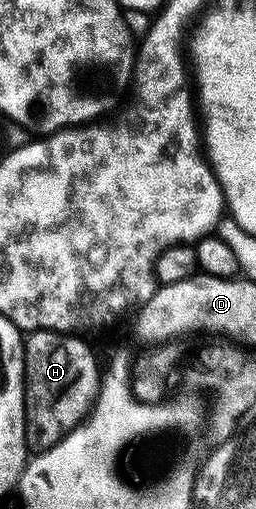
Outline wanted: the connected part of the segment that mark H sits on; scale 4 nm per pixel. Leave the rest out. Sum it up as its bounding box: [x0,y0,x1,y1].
[25,330,99,451]

